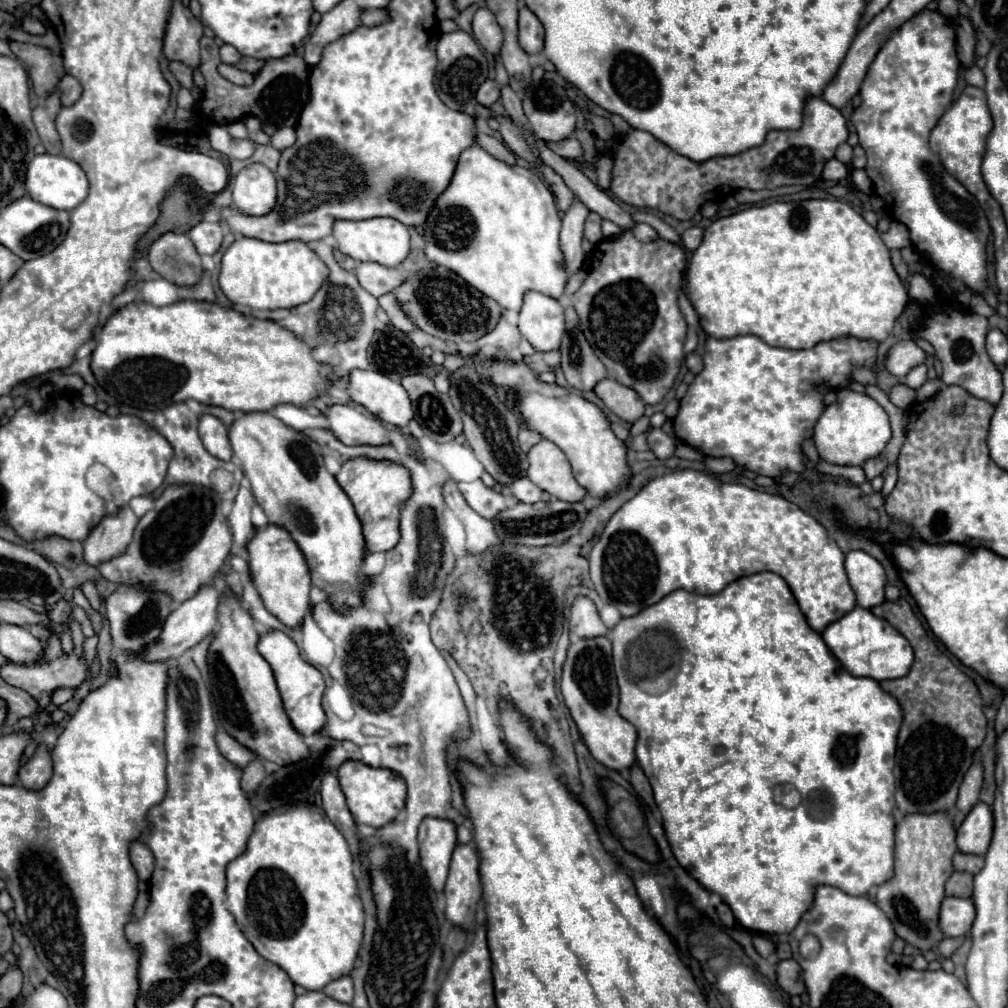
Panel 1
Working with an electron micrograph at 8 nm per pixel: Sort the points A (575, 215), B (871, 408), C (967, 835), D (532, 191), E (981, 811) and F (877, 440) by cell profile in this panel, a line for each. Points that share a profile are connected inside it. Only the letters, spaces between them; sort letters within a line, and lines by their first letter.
A
B F
C E
D

